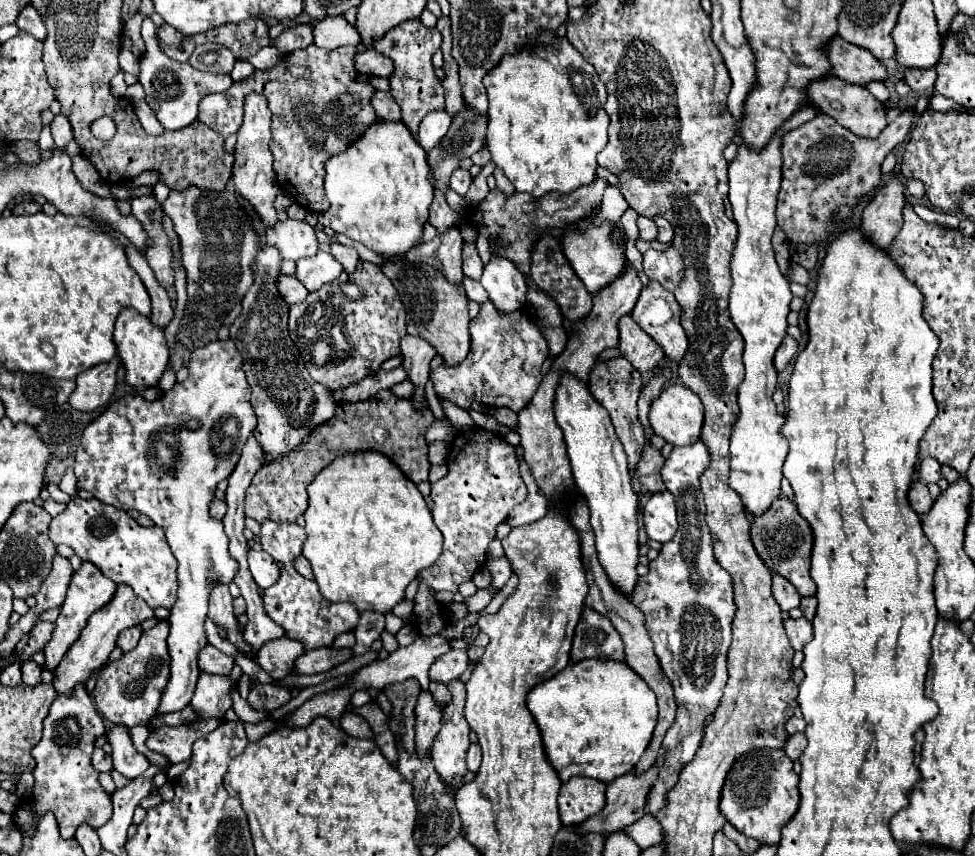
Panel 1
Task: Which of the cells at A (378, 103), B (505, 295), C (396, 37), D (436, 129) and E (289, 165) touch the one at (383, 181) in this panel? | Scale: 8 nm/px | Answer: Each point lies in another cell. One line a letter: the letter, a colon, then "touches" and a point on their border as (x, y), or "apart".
A: touches (388, 119)
B: apart
C: touches (407, 127)
D: touches (420, 145)
E: touches (334, 155)

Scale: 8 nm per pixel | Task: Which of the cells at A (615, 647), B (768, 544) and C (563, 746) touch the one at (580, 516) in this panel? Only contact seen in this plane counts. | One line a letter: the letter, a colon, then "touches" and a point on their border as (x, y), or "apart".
A: touches (613, 627)
B: apart
C: touches (656, 706)

